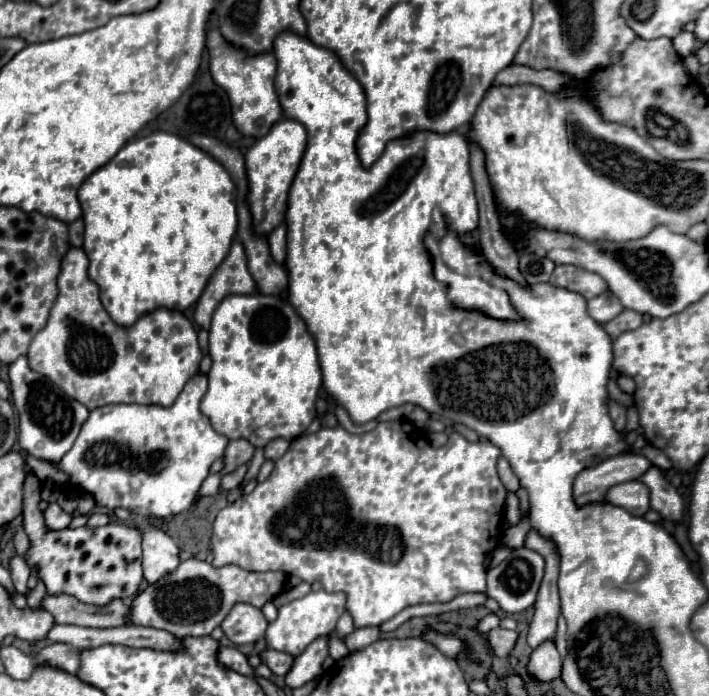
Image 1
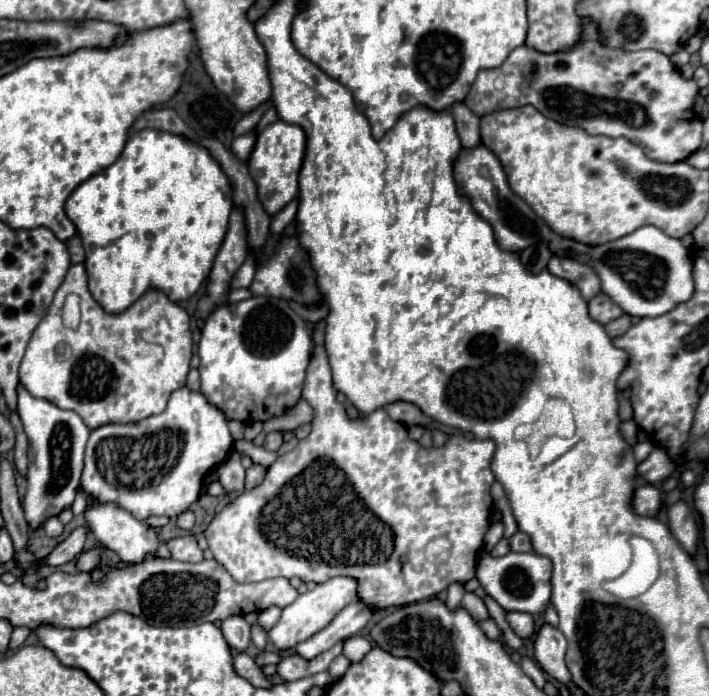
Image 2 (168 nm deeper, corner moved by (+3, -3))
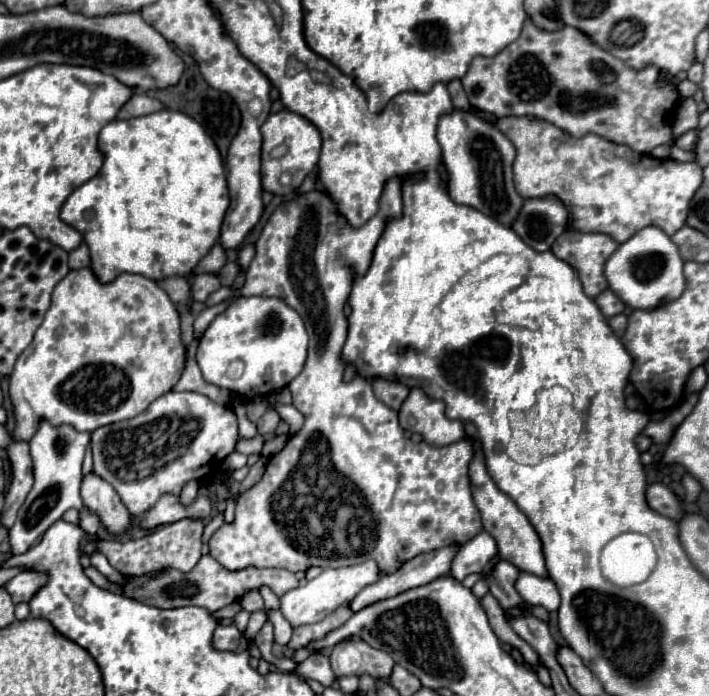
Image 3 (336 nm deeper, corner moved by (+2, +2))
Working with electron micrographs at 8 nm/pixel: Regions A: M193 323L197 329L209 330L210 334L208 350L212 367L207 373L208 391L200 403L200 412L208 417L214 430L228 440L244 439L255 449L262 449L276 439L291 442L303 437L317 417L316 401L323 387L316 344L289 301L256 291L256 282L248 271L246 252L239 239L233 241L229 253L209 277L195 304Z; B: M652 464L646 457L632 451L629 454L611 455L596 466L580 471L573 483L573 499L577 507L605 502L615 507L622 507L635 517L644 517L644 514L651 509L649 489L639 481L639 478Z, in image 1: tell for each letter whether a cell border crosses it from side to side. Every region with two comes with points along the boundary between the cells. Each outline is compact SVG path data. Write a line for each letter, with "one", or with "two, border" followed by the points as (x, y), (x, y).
A: two, border (256, 291), (249, 294), (229, 294), (213, 312), (209, 329)
B: two, border (638, 480), (628, 480), (611, 486), (605, 492), (603, 501)

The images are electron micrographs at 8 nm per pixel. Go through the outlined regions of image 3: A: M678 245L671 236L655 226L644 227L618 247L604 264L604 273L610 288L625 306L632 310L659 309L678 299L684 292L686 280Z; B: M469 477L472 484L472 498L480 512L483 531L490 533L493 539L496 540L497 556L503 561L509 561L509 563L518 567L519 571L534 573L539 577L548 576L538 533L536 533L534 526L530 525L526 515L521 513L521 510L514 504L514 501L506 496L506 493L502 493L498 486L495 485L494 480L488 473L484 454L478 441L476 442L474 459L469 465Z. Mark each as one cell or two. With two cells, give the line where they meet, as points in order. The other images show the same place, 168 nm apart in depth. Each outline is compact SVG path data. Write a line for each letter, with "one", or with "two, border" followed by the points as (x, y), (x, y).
A: one
B: one

